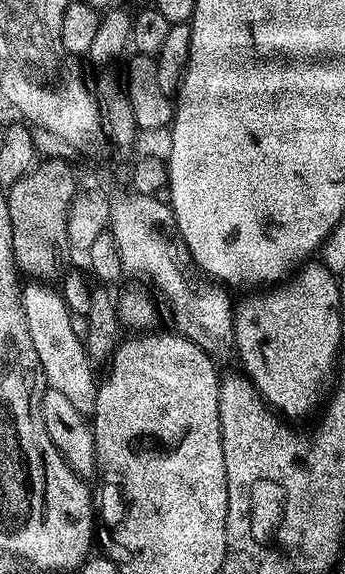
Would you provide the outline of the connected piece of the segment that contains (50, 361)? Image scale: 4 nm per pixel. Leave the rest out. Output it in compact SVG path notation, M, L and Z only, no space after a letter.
M47 283L24 284L21 289L25 323L29 323L29 336L33 339L33 348L37 350L37 359L41 359L43 378L50 388L61 391L77 411L85 415L94 414L97 376L91 370L92 358L85 350L84 342L73 331L73 316L58 288L50 289Z

